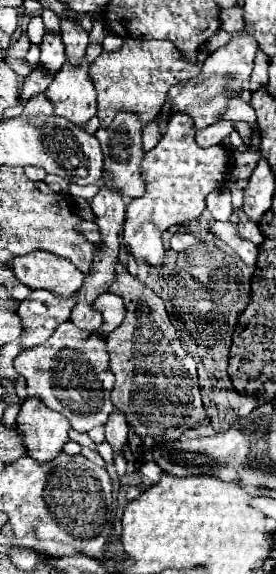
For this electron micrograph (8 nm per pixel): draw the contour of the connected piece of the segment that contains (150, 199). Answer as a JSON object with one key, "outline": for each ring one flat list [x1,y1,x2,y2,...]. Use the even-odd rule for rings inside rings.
{"outline":[[172,115,168,121,166,135,158,145,144,155,140,163,140,175,146,185,146,193,140,199,132,199,126,207,124,223,124,245,128,253,144,261,150,267,162,265,164,245,160,243,162,233,172,225,194,221,206,209,206,195,222,187,228,173,230,155,224,147,196,147,196,129,188,115]]}

